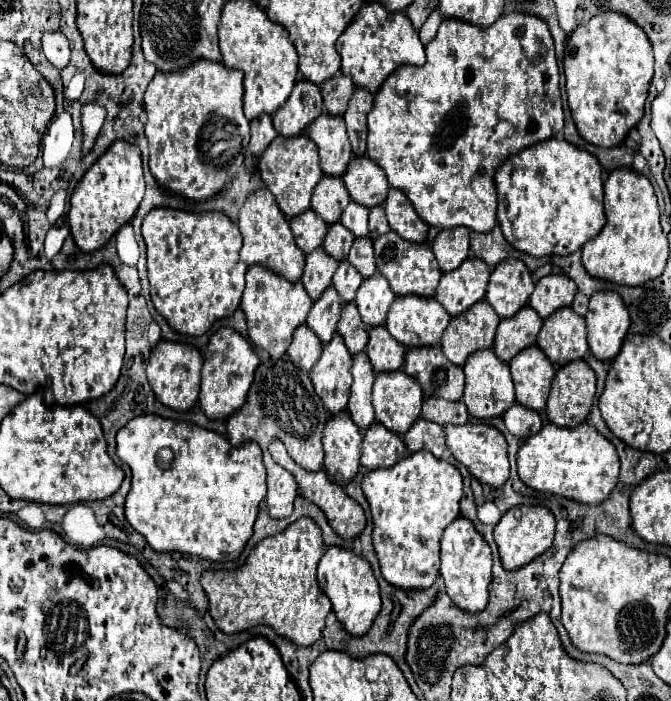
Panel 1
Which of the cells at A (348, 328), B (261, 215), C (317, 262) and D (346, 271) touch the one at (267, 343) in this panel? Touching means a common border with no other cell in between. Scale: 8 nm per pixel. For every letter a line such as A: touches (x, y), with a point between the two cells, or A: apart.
A: apart
B: touches (274, 272)
C: touches (306, 291)
D: apart

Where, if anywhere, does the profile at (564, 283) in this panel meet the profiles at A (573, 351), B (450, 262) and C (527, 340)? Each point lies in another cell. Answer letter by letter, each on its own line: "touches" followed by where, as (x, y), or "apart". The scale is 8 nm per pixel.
A: touches (556, 310)
B: apart
C: touches (536, 312)

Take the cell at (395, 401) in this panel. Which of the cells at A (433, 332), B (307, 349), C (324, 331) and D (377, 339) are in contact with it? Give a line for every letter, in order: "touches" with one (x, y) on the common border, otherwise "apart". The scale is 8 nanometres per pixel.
A: apart
B: apart
C: apart
D: touches (388, 371)

